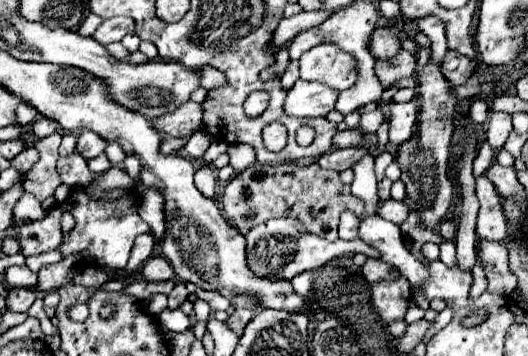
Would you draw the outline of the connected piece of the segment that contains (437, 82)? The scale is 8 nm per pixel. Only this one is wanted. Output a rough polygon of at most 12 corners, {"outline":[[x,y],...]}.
{"outline":[[440,70],[418,80],[418,130],[398,148],[406,198],[434,230],[452,202],[456,98]]}

